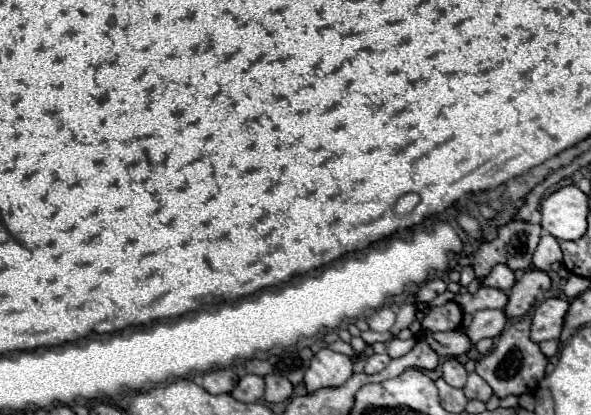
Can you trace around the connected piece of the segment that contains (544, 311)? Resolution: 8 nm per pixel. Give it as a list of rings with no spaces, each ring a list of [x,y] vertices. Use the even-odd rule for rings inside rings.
[[[548,298],[540,302],[534,310],[532,324],[530,324],[530,338],[534,342],[554,340],[562,332],[562,318],[568,310],[568,300]]]

